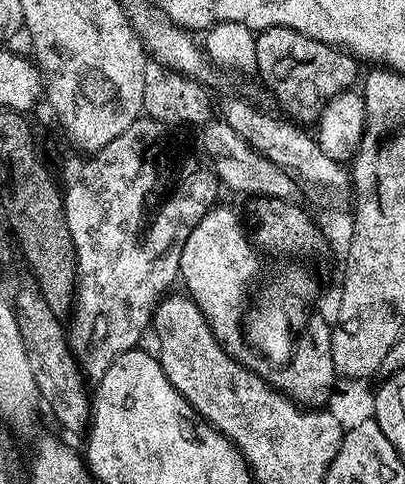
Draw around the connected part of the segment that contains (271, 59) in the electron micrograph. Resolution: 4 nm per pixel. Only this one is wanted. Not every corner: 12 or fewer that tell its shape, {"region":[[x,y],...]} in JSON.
{"region":[[291,27],[258,32],[255,71],[296,124],[360,82],[360,60]]}

